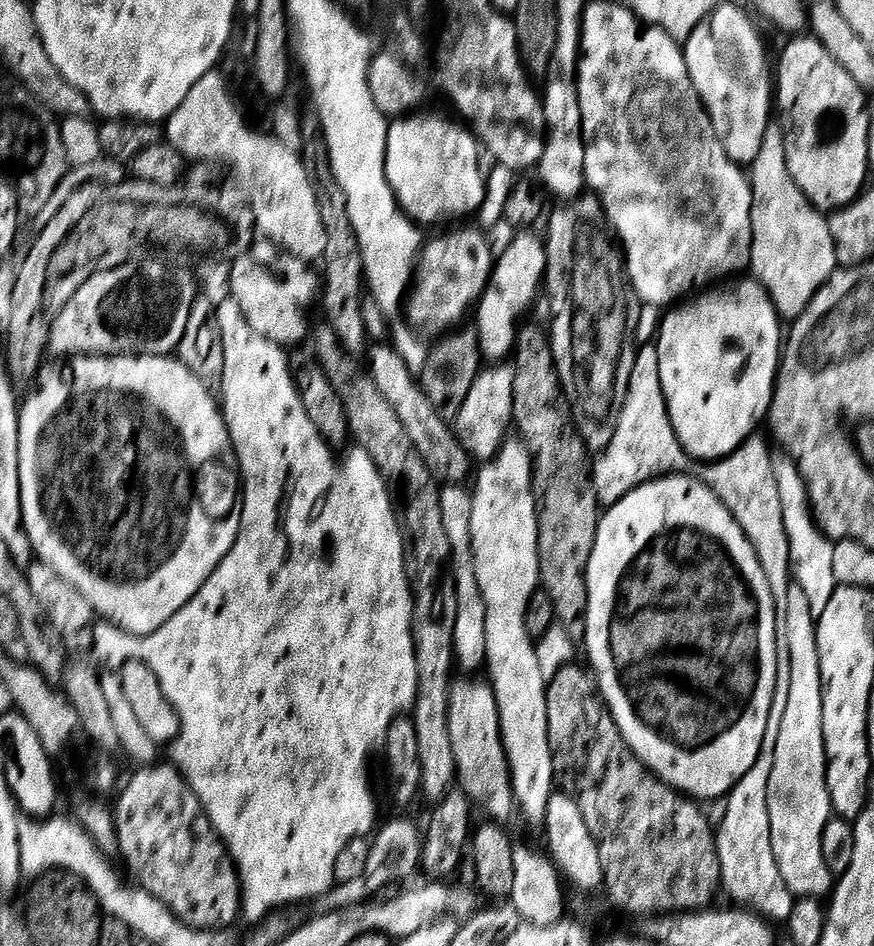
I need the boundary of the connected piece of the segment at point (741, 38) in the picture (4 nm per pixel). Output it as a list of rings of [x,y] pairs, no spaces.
[[[721,2],[701,22],[683,45],[684,57],[690,78],[698,90],[700,100],[708,109],[714,130],[734,163],[749,166],[764,148],[764,135],[768,132],[768,119],[774,116],[774,76],[768,73],[768,56],[764,44],[752,25],[752,20],[736,4]]]

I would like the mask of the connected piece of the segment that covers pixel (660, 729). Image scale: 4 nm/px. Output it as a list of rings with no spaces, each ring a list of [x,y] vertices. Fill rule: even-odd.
[[[673,474],[662,476],[658,480],[652,480],[648,484],[638,486],[630,494],[622,497],[618,503],[611,505],[601,515],[598,534],[594,542],[594,550],[590,554],[588,563],[588,611],[586,619],[583,621],[584,644],[588,647],[588,660],[591,671],[594,673],[594,679],[598,685],[599,695],[602,697],[607,709],[611,712],[622,738],[628,744],[629,750],[634,753],[651,772],[659,779],[663,780],[670,788],[676,789],[677,792],[688,798],[695,798],[697,801],[716,800],[727,797],[735,787],[736,783],[743,778],[743,775],[754,765],[755,759],[758,758],[759,750],[762,748],[763,734],[766,732],[767,719],[770,718],[770,708],[772,704],[777,703],[778,689],[776,679],[778,678],[778,646],[776,645],[776,599],[770,590],[770,582],[766,578],[766,570],[754,550],[754,546],[746,538],[742,526],[730,514],[730,510],[716,496],[716,493],[703,484],[695,475],[692,474]]]

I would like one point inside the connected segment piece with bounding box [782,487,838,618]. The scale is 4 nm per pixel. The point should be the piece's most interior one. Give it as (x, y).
(814, 569)

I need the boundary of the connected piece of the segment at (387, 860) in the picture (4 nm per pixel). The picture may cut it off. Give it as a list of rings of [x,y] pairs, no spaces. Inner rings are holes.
[[[392,820],[384,829],[382,828],[375,833],[376,840],[374,839],[372,844],[364,873],[350,882],[333,886],[322,898],[325,909],[345,908],[371,901],[382,887],[391,883],[407,882],[406,880],[418,872],[421,867],[420,856],[424,852],[421,829],[416,829],[416,824],[412,820]]]

